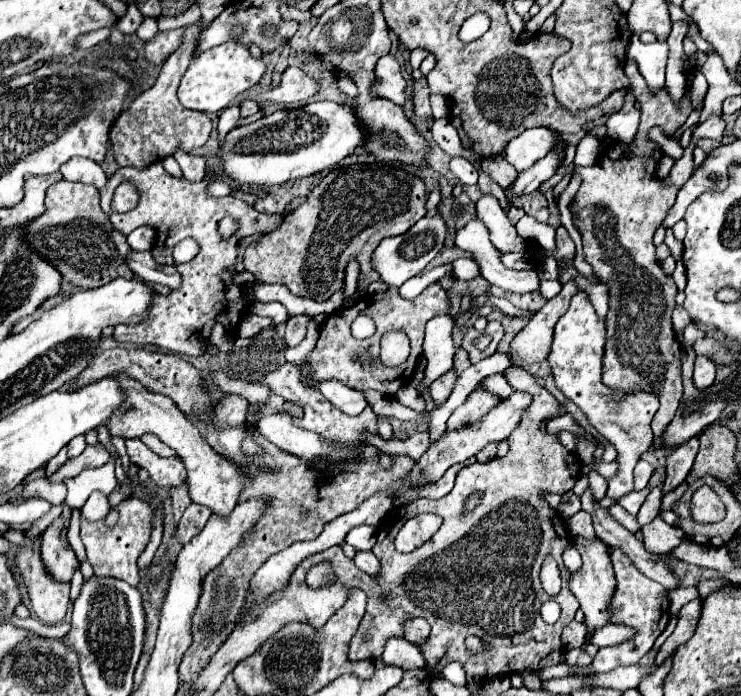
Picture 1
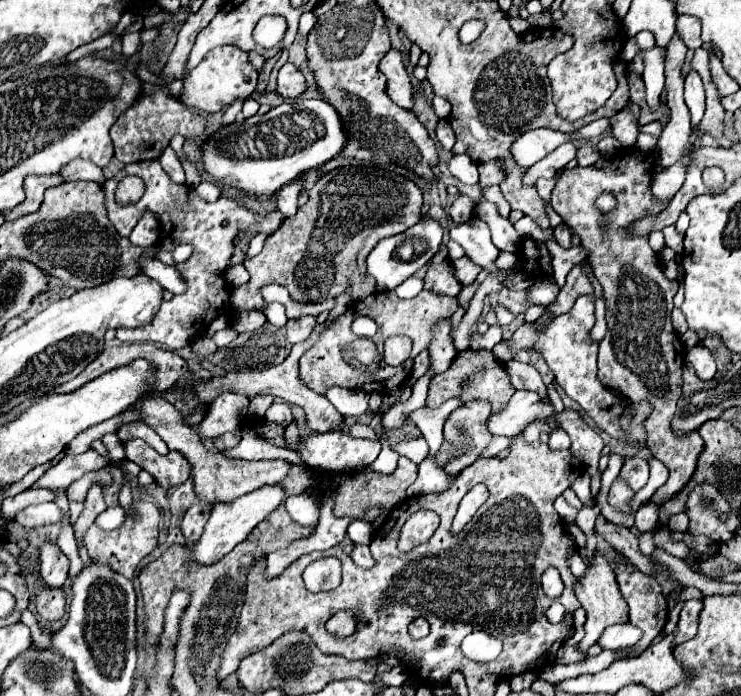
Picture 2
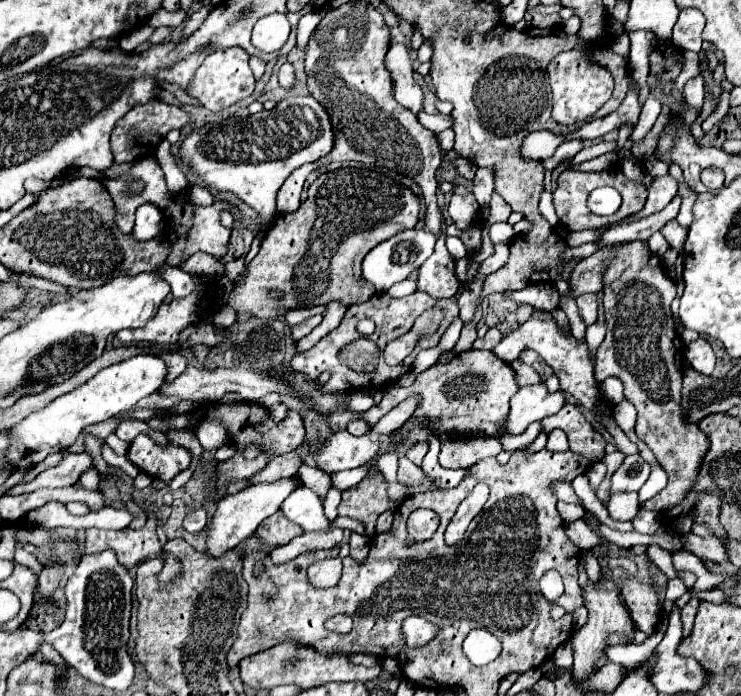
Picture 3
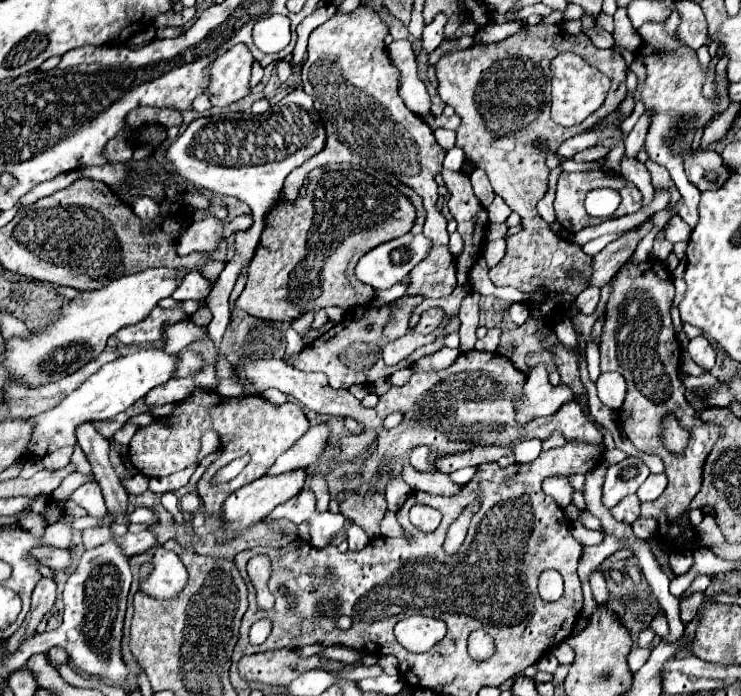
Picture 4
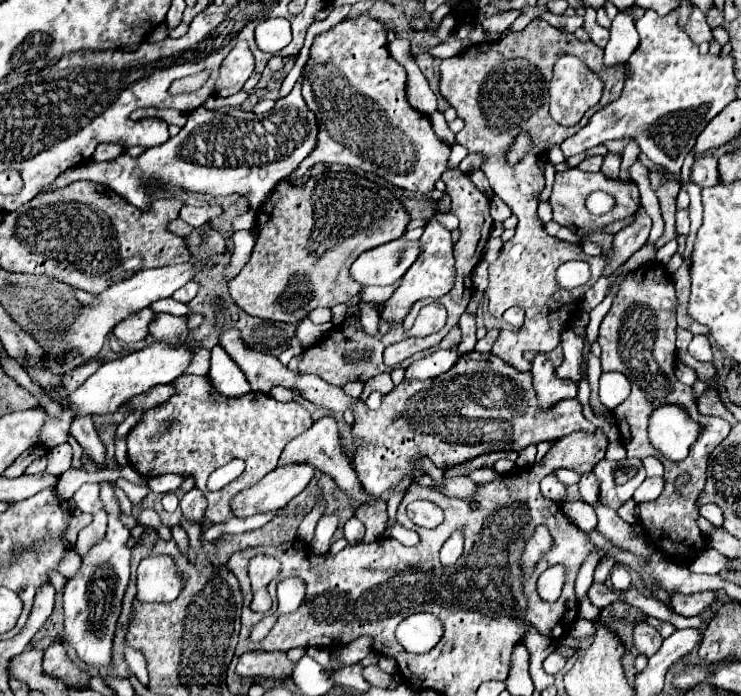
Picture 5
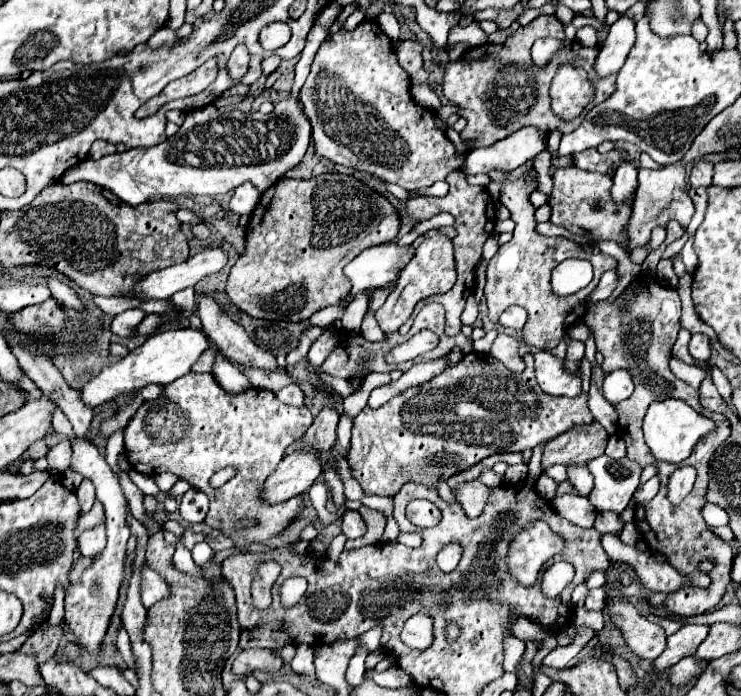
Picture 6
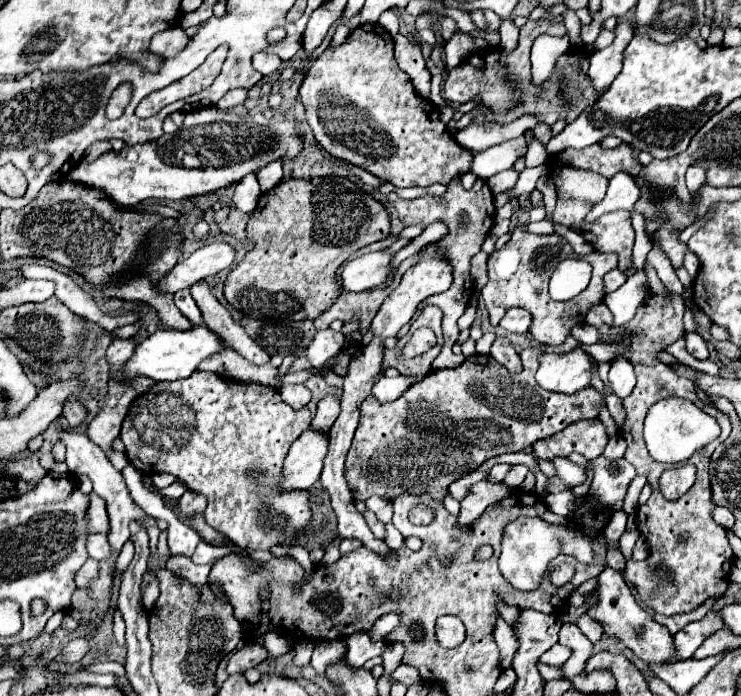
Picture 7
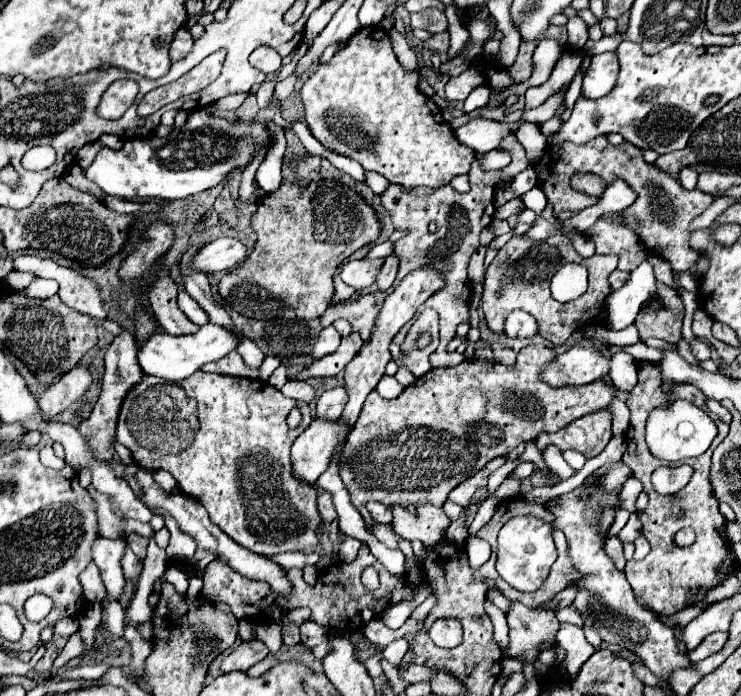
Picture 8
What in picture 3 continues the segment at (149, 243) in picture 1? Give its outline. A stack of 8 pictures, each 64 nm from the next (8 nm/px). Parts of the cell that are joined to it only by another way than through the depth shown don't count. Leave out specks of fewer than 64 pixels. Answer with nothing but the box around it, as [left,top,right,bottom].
[132,204,164,240]

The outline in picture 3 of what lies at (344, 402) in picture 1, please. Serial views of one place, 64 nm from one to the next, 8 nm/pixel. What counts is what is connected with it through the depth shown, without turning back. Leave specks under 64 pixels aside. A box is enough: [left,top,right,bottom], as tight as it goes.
[348,392,374,412]

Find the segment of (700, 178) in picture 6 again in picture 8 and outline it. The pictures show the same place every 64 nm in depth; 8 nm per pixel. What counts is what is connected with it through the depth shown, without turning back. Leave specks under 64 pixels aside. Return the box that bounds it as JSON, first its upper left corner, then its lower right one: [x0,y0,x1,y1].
[678,168,698,190]

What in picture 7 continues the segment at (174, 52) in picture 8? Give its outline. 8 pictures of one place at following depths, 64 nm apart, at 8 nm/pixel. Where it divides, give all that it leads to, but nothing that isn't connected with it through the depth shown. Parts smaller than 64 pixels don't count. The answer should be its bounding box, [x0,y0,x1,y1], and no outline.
[152,26,190,56]

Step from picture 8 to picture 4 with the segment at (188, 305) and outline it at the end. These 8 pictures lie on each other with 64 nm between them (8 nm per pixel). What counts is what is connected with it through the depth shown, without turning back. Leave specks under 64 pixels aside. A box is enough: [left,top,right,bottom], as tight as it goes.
[172,272,210,300]

